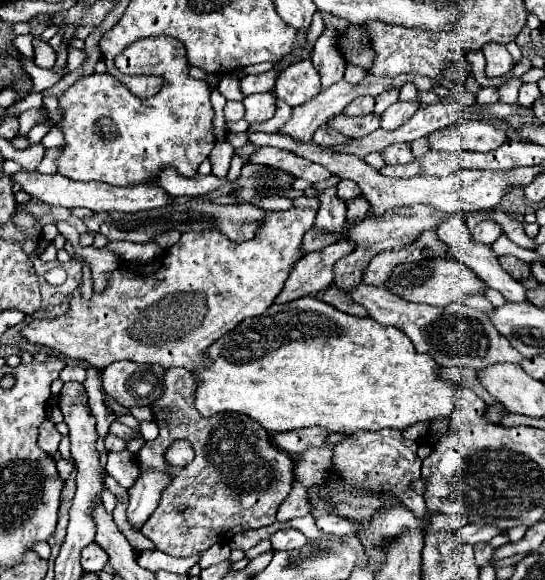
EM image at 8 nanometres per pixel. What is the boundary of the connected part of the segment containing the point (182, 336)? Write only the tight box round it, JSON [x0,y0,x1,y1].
[22,196,318,372]

